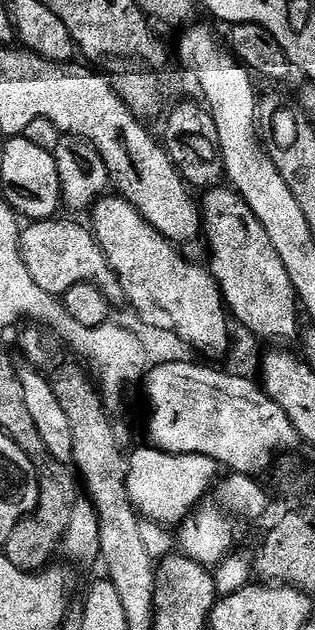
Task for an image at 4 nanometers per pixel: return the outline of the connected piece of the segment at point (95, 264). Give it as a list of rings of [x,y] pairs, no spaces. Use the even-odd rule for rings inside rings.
[[[58,220],[30,221],[21,230],[23,261],[32,279],[36,281],[36,286],[40,287],[41,291],[61,298],[63,293],[76,287],[76,283],[93,281],[101,287],[109,301],[121,302],[124,296],[118,277],[110,270],[110,264],[106,262],[104,251],[98,246],[93,232],[85,224],[82,226],[74,221]]]

